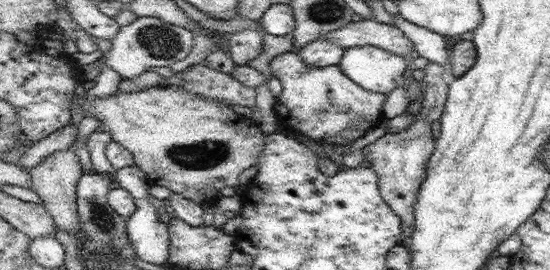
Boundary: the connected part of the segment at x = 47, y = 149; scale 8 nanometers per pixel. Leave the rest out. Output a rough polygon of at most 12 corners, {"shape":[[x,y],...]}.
{"shape":[[69,124],[31,148],[17,162],[33,172],[51,154],[71,150],[79,130]]}

